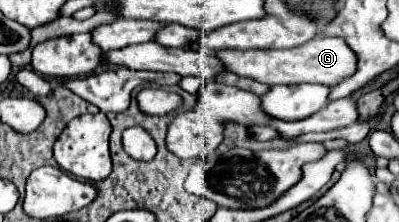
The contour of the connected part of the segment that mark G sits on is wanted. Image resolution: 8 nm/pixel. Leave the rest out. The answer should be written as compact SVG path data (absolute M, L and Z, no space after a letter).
M314 37L294 49L252 49L252 51L218 51L220 61L228 71L256 79L268 85L296 85L296 83L322 83L334 87L336 83L356 73L356 53L338 37Z

